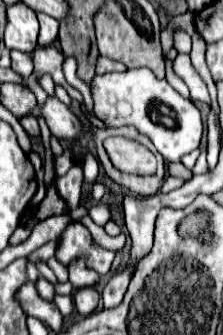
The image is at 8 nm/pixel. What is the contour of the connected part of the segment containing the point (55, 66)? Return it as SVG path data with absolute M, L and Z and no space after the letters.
M46 46L46 48L36 48L32 52L32 58L34 58L34 74L36 78L42 78L44 74L50 74L54 84L62 86L70 96L72 100L78 100L80 104L84 102L82 100L82 94L78 90L74 90L66 80L64 80L64 74L62 74L62 60L64 60L64 54L62 50L58 50L56 46Z

